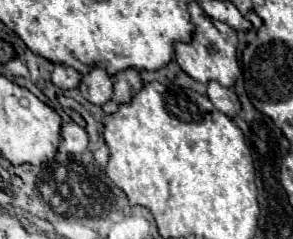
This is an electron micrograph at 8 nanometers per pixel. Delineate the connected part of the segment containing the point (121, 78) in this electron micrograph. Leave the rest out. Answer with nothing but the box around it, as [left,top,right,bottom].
[114,67,144,103]

